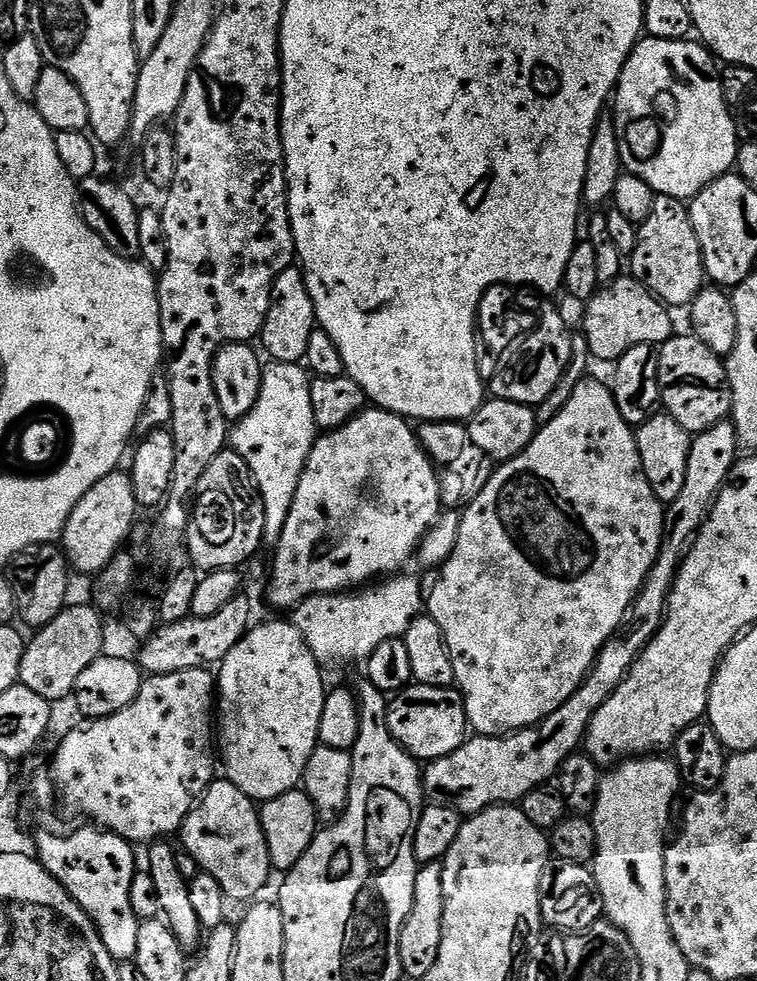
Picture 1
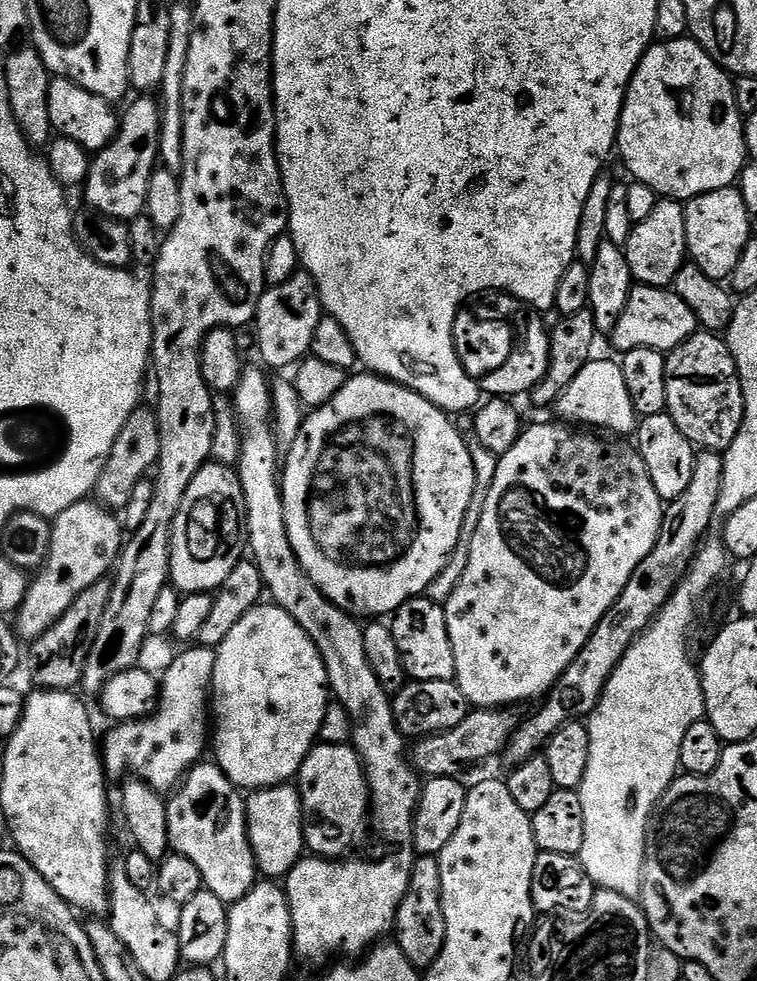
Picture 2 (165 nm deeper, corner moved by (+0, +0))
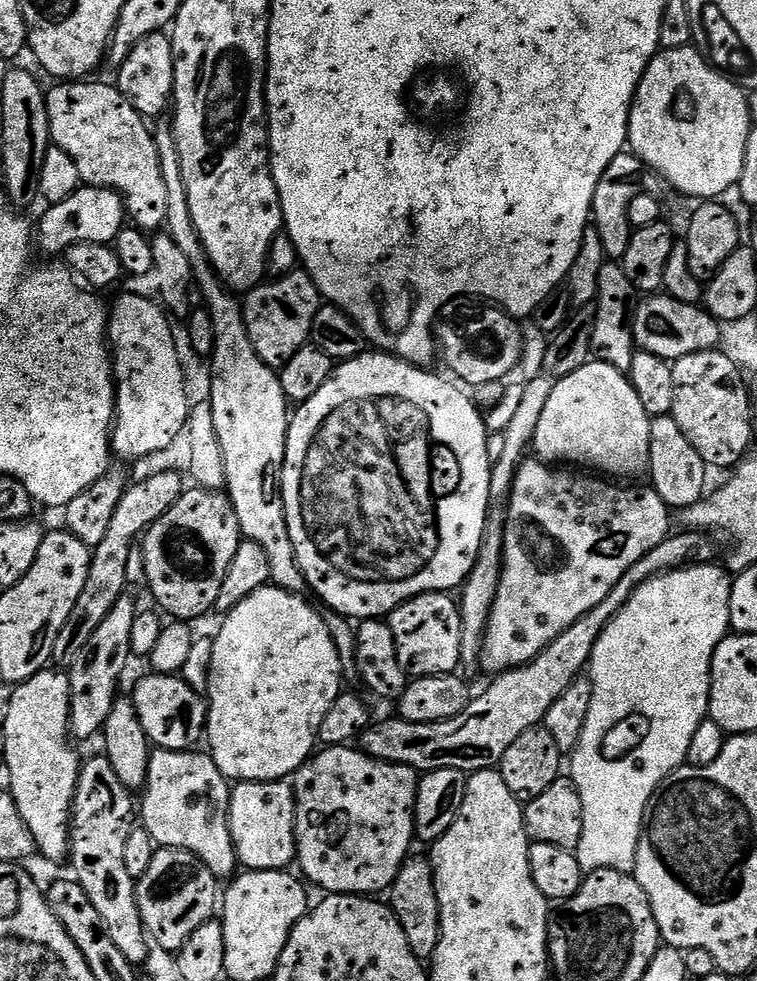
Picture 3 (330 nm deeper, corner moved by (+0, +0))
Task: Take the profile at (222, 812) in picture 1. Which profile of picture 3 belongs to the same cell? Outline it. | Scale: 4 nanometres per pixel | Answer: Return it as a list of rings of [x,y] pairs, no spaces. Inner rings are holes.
[[[153,751],[148,781],[142,789],[144,801],[138,804],[138,816],[144,819],[141,820],[142,826],[160,848],[186,850],[197,856],[216,877],[231,877],[238,868],[228,825],[232,788],[211,755],[201,752]]]

